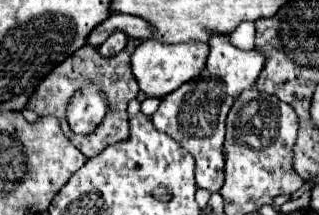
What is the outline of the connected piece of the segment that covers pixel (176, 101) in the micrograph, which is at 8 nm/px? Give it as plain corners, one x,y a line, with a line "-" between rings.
213,36
209,44
211,52
205,70
199,74
199,78
189,80
175,92
167,94
161,100
159,110
151,116
151,122
159,132
165,132
179,146
183,146
187,152
193,154
197,162
195,166
197,186
207,188
209,192
217,192
223,186
223,166
225,166
223,136
225,136
227,112
243,90
255,86
267,56
259,48
251,50
237,48
231,44
227,36

